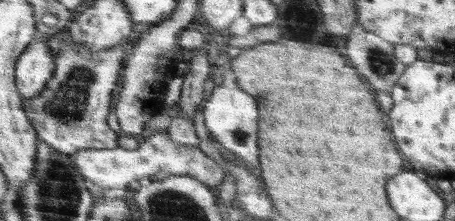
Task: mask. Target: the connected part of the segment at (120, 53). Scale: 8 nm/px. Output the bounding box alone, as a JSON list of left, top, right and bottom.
[25,37,141,154]

